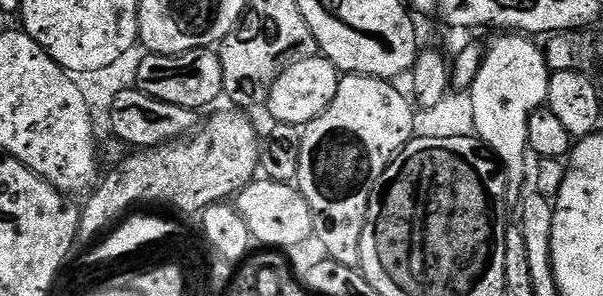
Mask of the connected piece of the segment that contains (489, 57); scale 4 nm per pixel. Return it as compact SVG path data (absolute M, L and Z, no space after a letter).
M514 33L496 37L499 38L488 44L484 52L469 94L473 103L474 132L502 162L507 175L506 203L509 208L514 208L522 198L527 183L527 123L530 115L542 108L545 102L551 70L546 63L544 50L531 42L534 40Z

